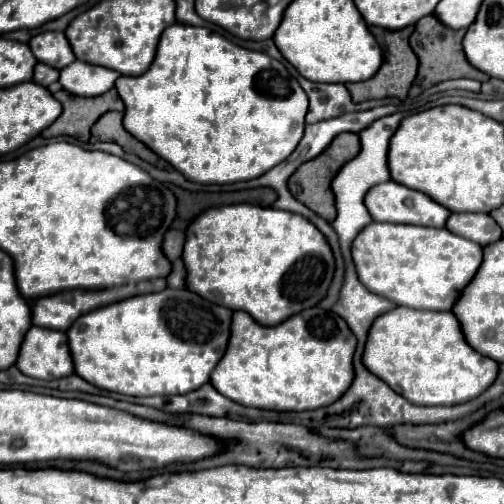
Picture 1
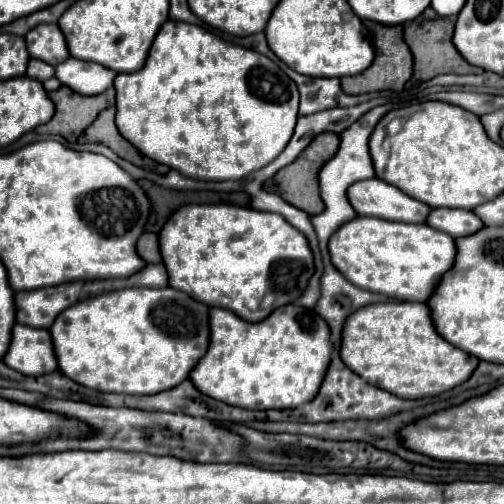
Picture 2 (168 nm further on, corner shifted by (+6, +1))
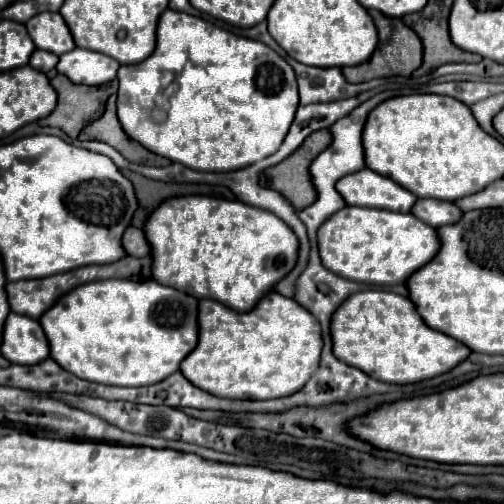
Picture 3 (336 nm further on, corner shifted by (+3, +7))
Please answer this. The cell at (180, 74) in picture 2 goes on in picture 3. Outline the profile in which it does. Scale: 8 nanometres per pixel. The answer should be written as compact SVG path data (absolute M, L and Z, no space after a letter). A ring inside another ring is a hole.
M177 10L161 14L155 52L139 64L121 66L117 80L117 116L127 136L147 150L193 170L229 172L271 156L283 144L299 106L295 72L273 48L257 40L237 38L203 18Z

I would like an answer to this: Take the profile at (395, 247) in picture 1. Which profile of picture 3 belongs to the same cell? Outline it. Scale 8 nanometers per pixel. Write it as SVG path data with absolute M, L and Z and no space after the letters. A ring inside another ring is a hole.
M345 206L329 216L317 232L317 244L325 268L337 272L337 276L345 276L347 280L375 286L403 284L439 250L435 228L417 220L413 214L363 206Z

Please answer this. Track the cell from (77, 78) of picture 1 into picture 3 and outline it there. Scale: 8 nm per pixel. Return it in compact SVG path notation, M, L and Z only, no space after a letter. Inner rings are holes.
M73 48L73 52L65 52L59 58L57 70L59 74L65 74L73 84L99 86L111 82L117 76L119 66L121 64L117 60L101 52Z

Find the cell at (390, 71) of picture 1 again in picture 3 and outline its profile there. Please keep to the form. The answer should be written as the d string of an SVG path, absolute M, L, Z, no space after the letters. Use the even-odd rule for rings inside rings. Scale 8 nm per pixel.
M369 10L375 24L385 26L387 24L387 32L391 34L391 38L387 40L381 40L373 52L373 56L363 62L363 64L357 64L357 66L349 66L349 68L343 68L343 76L351 82L351 84L357 84L357 82L367 82L367 80L373 80L373 78L385 78L385 76L411 76L413 70L417 70L421 66L421 58L423 58L423 46L421 46L421 40L419 36L415 34L415 40L413 40L413 34L405 32L405 24L401 18L389 18L389 16L383 16L381 12L377 10Z

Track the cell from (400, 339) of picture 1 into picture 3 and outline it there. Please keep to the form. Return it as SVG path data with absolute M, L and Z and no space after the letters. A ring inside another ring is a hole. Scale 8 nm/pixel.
M361 290L349 296L331 316L333 354L381 382L419 382L451 370L471 352L459 340L429 328L413 302L395 292Z

